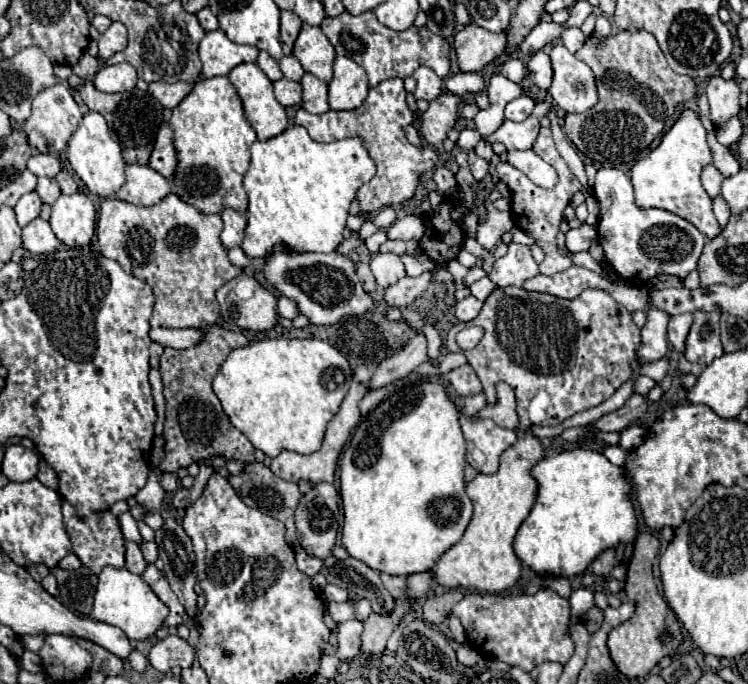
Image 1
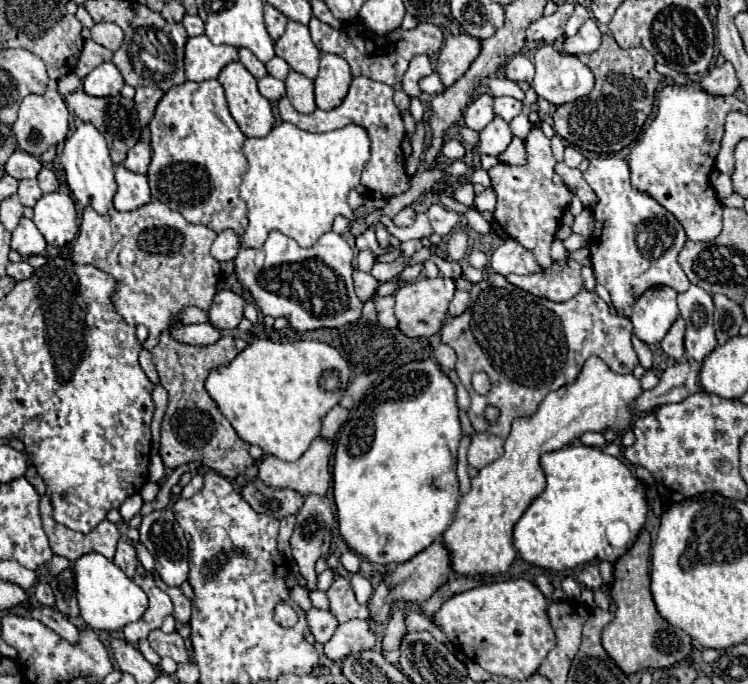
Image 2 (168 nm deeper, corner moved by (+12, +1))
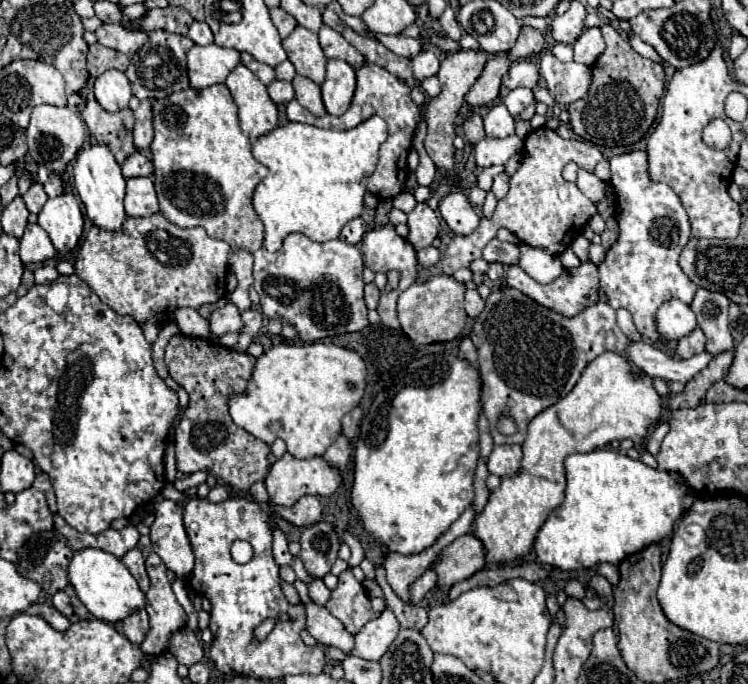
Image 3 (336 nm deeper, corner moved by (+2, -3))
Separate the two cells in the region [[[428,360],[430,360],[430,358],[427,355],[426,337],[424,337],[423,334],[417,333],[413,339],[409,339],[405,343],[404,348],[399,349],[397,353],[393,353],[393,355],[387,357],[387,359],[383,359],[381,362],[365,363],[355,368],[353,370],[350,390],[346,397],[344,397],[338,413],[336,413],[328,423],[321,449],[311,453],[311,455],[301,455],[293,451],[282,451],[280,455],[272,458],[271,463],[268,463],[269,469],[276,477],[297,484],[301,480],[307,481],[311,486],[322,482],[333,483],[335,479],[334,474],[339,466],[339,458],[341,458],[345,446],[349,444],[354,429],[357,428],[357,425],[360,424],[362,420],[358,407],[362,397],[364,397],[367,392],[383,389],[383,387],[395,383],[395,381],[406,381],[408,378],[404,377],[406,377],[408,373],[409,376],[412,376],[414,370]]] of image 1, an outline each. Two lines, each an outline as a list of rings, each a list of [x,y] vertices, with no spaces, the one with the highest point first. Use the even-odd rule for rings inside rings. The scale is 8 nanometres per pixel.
[[[417,333],[405,343],[404,348],[379,362],[368,382],[368,392],[383,389],[395,381],[406,381],[408,378],[404,377],[408,373],[412,376],[414,370],[428,360],[426,337]]]
[[[379,362],[365,363],[353,370],[350,390],[346,397],[344,397],[338,413],[336,413],[336,415],[332,417],[332,420],[329,421],[319,451],[315,451],[314,453],[311,453],[311,455],[301,455],[300,453],[294,453],[293,451],[282,451],[280,455],[272,458],[272,462],[268,463],[268,466],[276,477],[297,484],[301,480],[304,480],[311,486],[315,486],[322,482],[333,483],[335,479],[334,474],[339,466],[339,458],[341,458],[345,446],[349,444],[354,429],[357,428],[357,425],[360,424],[362,420],[358,405],[362,400],[362,397],[368,392],[368,382],[370,382],[372,374],[374,374],[374,370],[378,364]]]

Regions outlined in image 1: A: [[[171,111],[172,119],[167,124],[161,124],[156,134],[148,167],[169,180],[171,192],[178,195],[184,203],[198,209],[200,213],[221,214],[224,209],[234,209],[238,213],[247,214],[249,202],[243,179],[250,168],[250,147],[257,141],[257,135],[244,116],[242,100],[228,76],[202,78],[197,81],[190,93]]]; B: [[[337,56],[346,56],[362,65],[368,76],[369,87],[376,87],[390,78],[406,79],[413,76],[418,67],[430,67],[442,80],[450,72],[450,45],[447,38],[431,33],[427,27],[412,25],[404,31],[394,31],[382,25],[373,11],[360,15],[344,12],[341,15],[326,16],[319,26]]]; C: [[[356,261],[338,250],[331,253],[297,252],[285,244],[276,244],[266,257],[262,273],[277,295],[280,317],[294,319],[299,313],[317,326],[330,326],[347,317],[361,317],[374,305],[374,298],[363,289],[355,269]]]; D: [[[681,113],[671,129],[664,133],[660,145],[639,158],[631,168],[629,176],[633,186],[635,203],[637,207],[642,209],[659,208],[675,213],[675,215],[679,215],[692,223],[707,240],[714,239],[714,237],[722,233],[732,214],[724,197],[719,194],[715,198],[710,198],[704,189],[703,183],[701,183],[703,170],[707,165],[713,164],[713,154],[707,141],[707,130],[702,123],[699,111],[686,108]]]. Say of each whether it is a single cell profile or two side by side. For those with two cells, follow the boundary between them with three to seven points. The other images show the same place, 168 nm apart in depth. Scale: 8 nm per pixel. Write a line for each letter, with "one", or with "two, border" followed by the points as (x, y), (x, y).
A: two, border (167, 123), (171, 130), (176, 159), (171, 180)
B: one
C: two, border (277, 295), (290, 298), (295, 303), (299, 312)
D: two, border (713, 198), (712, 212), (722, 228)

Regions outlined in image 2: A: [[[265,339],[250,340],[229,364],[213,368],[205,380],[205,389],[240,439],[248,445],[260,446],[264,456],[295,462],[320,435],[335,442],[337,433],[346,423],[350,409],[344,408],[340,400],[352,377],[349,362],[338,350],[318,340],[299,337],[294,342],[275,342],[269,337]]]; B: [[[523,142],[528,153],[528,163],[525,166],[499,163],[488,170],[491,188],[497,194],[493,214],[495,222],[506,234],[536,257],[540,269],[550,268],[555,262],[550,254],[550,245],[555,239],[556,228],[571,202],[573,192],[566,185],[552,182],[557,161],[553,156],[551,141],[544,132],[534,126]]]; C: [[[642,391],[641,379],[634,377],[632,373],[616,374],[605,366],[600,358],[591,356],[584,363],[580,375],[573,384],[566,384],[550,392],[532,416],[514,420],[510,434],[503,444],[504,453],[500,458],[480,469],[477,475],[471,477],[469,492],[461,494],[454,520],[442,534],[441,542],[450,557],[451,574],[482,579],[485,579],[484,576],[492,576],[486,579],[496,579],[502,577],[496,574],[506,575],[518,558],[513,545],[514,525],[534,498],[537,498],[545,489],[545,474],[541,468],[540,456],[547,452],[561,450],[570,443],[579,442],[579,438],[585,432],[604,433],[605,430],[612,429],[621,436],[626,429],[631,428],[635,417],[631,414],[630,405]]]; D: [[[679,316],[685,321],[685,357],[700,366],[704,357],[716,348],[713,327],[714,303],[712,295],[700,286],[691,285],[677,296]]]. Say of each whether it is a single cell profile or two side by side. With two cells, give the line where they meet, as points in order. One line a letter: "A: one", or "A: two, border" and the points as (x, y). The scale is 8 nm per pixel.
A: two, border (339, 403), (321, 420), (321, 434)
B: one
C: one
D: one

